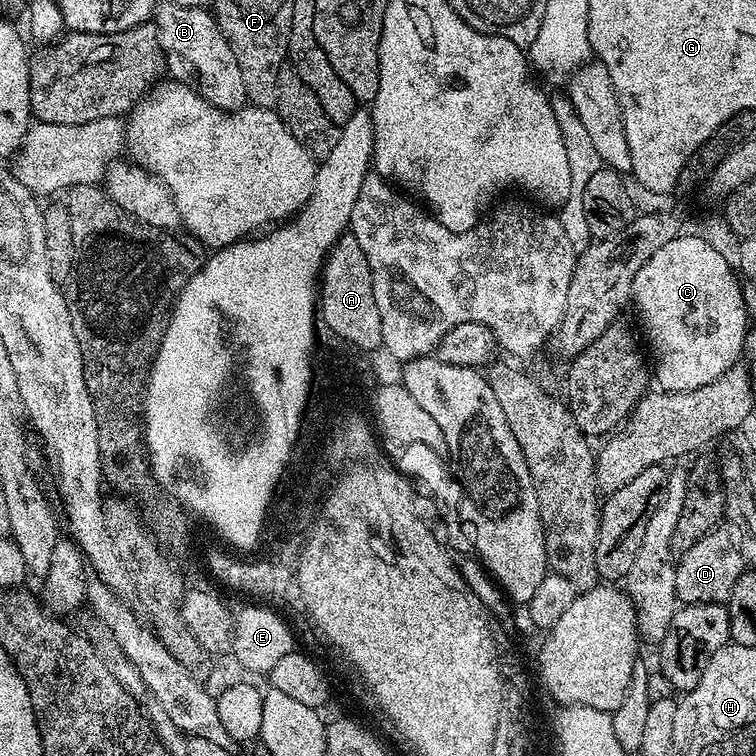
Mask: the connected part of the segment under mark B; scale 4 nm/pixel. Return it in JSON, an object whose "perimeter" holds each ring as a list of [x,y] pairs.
{"perimeter":[[[160,2],[156,5],[154,23],[160,35],[160,48],[164,51],[166,72],[171,79],[191,84],[202,98],[225,112],[245,107],[248,95],[246,86],[242,86],[242,70],[238,70],[234,50],[230,50],[230,42],[226,42],[216,25],[215,15],[207,7],[183,8],[174,2]]]}

